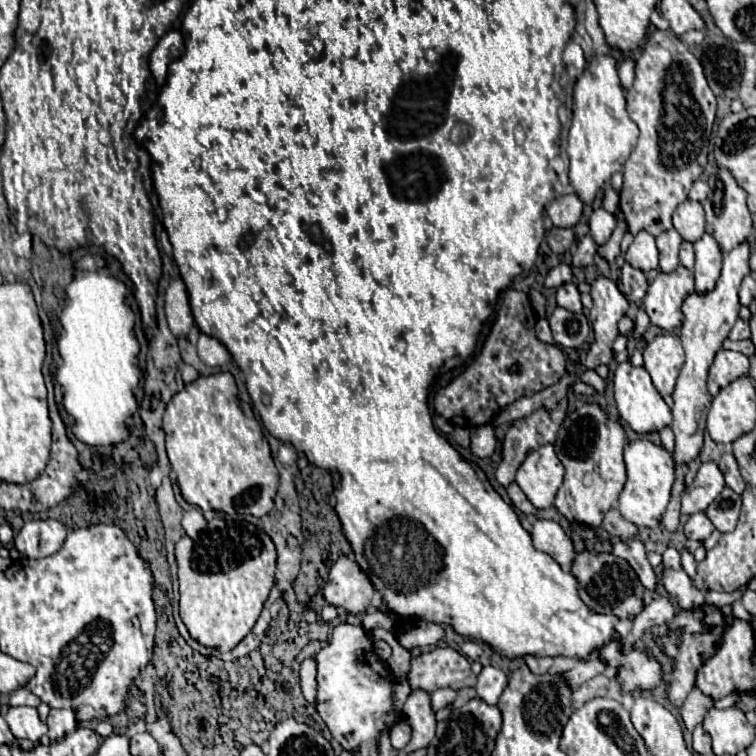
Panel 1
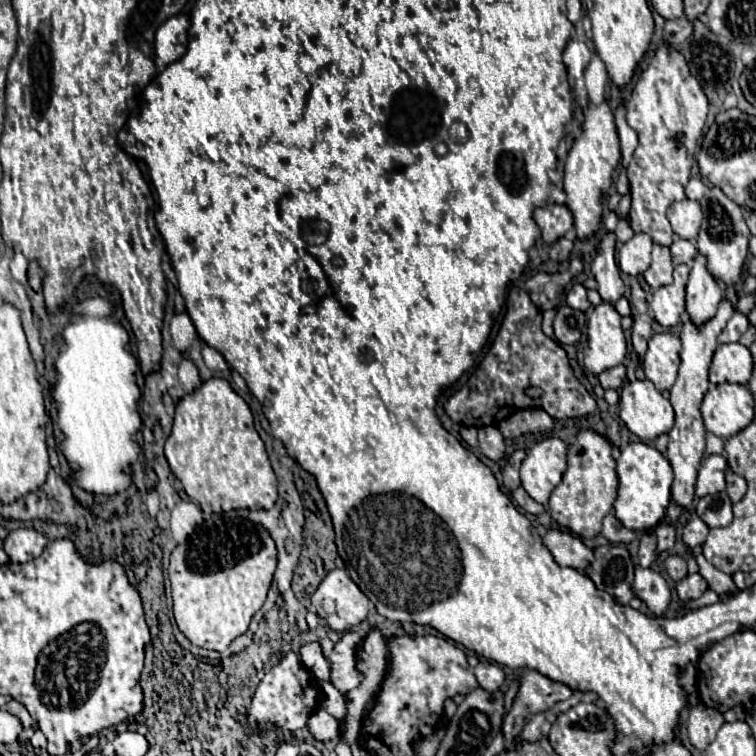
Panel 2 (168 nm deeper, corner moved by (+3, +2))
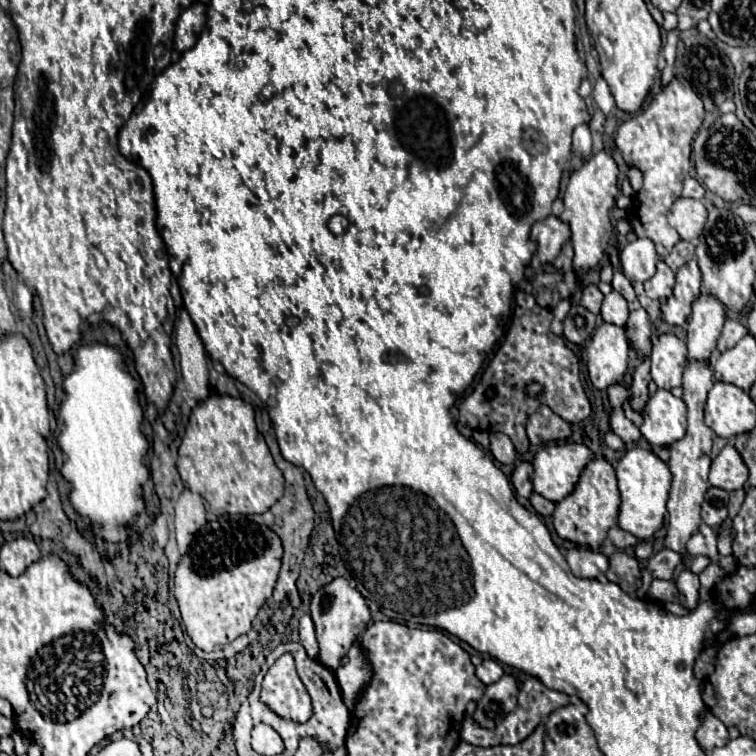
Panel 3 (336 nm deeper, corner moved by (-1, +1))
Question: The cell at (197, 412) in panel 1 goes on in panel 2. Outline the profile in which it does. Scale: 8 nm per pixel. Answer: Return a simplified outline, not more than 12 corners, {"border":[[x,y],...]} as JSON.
{"border":[[228,380],[186,394],[164,446],[204,513],[270,510],[278,480]]}

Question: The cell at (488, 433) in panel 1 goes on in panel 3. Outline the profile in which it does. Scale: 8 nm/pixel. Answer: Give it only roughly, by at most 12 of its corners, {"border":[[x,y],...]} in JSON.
{"border":[[490,433],[490,451],[504,465],[512,465],[516,449],[504,433]]}

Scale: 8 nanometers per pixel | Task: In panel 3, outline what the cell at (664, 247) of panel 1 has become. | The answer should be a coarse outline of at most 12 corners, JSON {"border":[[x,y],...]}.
{"border":[[660,259],[656,275],[644,283],[646,295],[666,301],[674,289],[674,273]]}

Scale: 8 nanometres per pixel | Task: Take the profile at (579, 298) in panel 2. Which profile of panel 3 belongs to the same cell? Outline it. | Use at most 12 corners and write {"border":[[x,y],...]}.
{"border":[[596,285],[582,289],[582,305],[600,313],[602,291]]}

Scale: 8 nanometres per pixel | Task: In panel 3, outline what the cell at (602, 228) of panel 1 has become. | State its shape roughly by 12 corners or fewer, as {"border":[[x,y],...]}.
{"border":[[620,293],[604,297],[600,315],[606,323],[624,327],[628,303]]}

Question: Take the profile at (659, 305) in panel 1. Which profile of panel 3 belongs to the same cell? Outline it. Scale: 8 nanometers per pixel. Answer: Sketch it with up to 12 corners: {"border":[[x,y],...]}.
{"border":[[692,259],[676,273],[662,319],[684,325],[700,295],[702,273]]}

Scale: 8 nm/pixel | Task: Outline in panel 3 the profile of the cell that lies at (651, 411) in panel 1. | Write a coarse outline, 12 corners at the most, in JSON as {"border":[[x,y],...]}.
{"border":[[666,389],[650,397],[642,435],[670,447],[686,433],[686,403]]}

